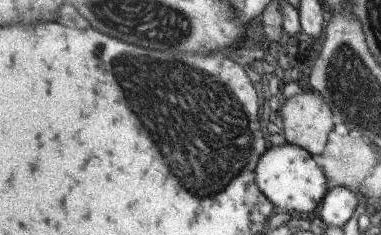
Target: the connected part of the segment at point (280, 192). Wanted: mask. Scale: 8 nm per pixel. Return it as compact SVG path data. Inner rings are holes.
M291 143L273 145L266 149L263 156L259 159L255 169L254 181L259 190L277 208L290 212L292 215L318 210L327 194L327 177L323 173L312 154L304 148Z

